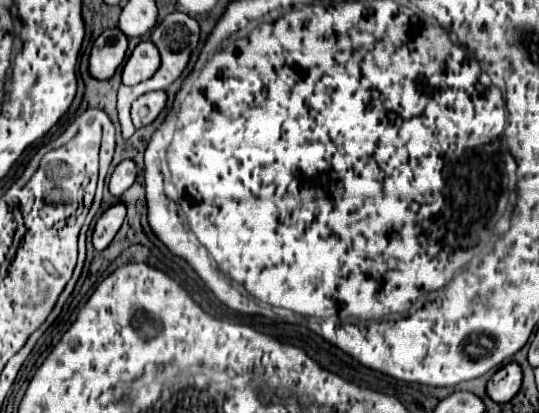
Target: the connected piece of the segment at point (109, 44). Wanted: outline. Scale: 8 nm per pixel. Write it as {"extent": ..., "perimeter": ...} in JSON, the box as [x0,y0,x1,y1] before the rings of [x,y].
{"extent":[90,29,128,79],"perimeter":[[[106,29],[90,53],[90,73],[96,79],[110,79],[122,63],[128,49],[128,37],[118,29]]]}

